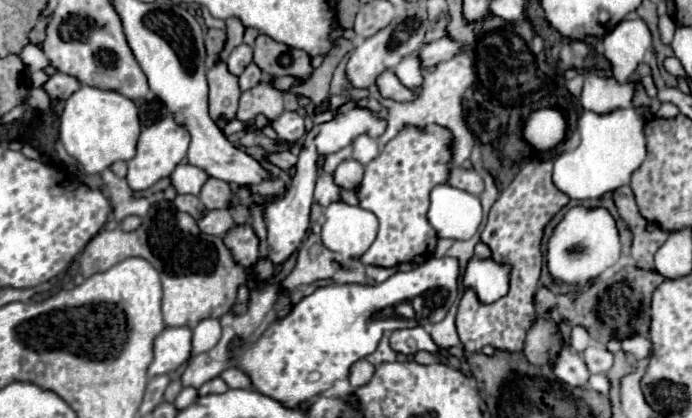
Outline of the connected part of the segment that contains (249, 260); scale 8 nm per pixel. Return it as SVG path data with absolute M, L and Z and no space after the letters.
M248 222L240 224L240 226L234 224L222 236L222 242L228 246L234 262L244 266L244 268L252 268L260 258L260 254L258 254L258 236L256 236L256 232L252 230L252 226Z

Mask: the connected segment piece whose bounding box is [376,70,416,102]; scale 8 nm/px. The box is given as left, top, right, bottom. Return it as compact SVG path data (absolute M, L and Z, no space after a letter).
M386 70L384 74L380 74L376 84L378 84L378 90L384 98L392 98L398 102L408 102L408 100L416 98L416 94L412 90L408 90L406 86L400 84L400 80L394 76L392 70Z

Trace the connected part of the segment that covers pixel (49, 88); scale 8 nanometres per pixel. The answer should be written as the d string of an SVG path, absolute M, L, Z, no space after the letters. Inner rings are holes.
M56 72L42 84L42 88L48 92L50 100L68 100L80 88L80 84L76 78Z

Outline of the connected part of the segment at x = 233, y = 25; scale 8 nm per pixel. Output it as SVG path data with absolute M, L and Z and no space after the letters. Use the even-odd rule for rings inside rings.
M228 18L226 20L226 28L228 28L228 42L226 42L226 48L224 52L220 54L220 60L226 60L226 56L242 44L242 36L244 36L244 24L238 20L238 18Z

